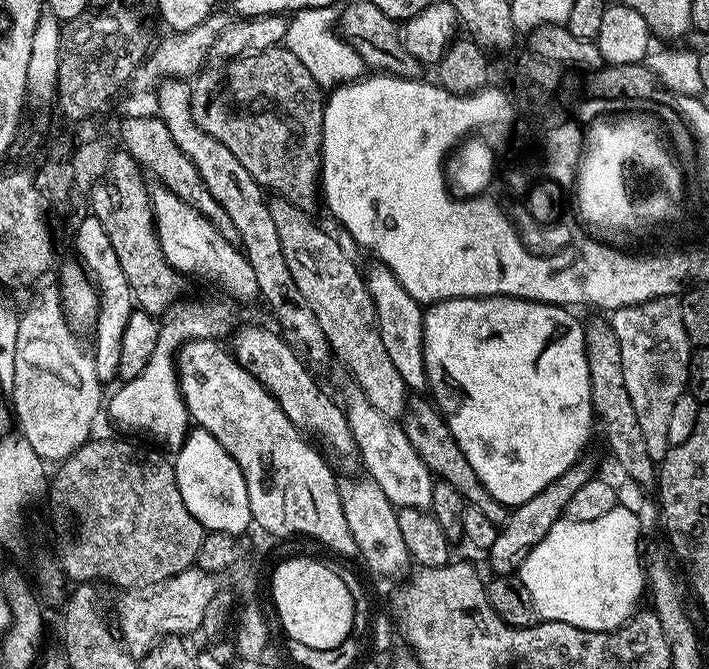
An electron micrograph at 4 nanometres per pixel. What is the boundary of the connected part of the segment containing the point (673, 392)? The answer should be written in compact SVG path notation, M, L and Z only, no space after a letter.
M660 296L656 300L647 300L641 304L617 308L611 313L610 323L614 334L618 334L618 346L622 354L622 370L628 368L626 390L630 394L630 402L636 400L634 411L640 412L638 422L642 426L642 434L646 437L646 451L652 452L650 458L659 462L666 458L670 447L668 430L670 414L674 410L672 396L678 399L679 396L685 395L688 386L688 363L693 350L693 345L688 343L686 326L682 326L680 301L676 296Z

